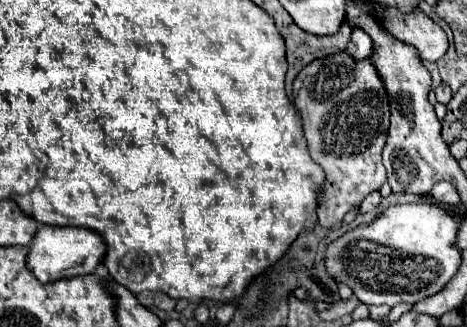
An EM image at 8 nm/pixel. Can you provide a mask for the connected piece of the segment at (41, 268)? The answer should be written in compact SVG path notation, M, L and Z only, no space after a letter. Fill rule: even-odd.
M41 225L31 241L31 247L25 259L27 259L29 271L41 283L51 283L57 279L93 273L95 267L103 261L103 251L105 251L105 243L103 239L99 239L99 235L95 235L95 231L85 231L79 227Z

